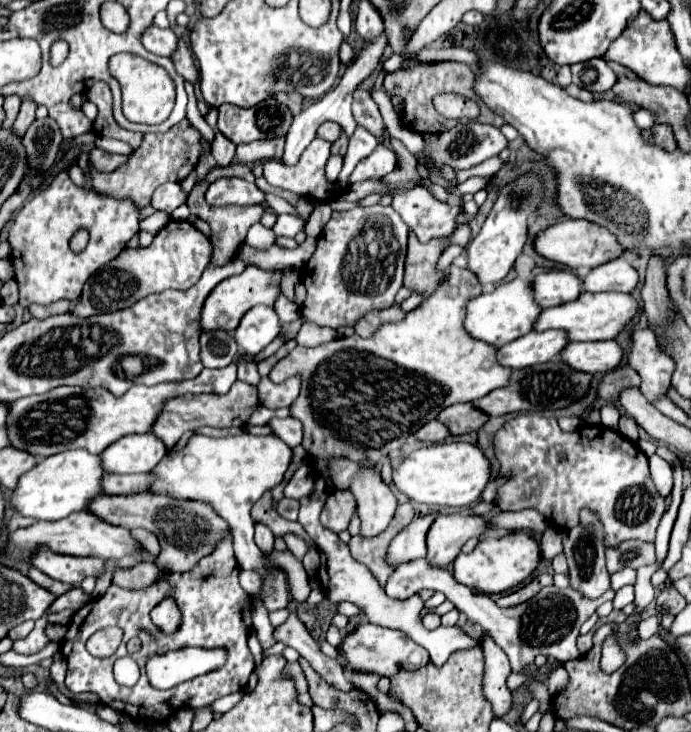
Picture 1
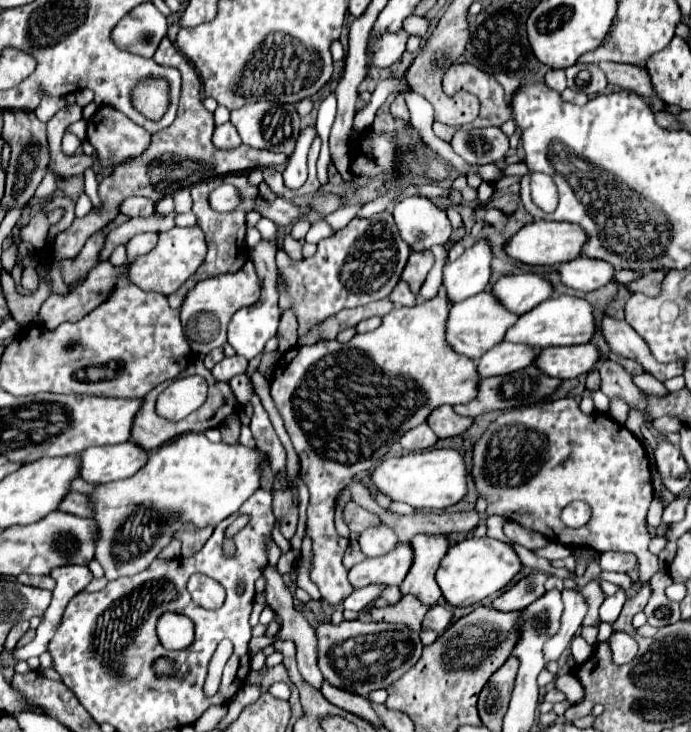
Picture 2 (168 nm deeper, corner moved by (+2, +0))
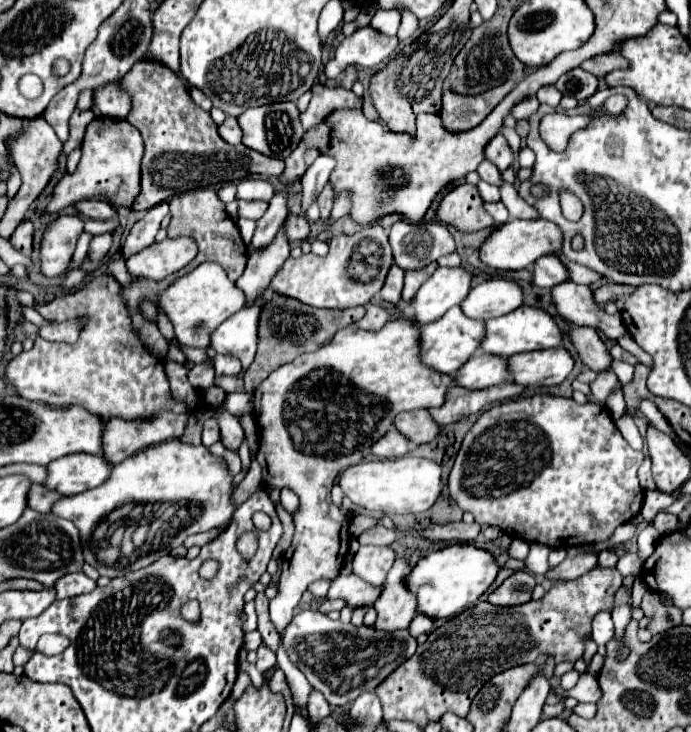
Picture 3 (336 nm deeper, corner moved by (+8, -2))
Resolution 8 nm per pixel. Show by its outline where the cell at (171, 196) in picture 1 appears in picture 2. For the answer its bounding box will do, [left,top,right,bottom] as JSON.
[120,197,156,217]

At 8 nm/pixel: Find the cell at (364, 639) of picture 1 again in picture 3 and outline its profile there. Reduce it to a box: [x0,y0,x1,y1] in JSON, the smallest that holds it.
[282,611,416,707]

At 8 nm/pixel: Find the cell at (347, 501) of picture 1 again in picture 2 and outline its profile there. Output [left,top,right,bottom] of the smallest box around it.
[342,501,380,533]

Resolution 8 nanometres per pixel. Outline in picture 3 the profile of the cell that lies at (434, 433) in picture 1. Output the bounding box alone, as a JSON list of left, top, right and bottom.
[372,429,410,459]

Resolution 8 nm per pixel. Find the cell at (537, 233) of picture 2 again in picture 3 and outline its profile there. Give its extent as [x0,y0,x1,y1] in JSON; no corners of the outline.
[480,219,562,269]

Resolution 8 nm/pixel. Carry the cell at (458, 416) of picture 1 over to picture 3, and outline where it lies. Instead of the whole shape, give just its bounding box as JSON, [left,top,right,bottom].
[394,409,440,445]

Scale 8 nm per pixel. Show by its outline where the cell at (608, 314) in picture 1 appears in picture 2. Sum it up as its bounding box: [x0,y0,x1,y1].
[506,295,596,349]

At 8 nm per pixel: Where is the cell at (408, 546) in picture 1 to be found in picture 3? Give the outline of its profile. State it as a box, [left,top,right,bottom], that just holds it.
[328,573,380,609]

